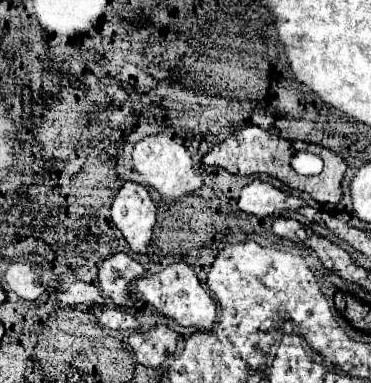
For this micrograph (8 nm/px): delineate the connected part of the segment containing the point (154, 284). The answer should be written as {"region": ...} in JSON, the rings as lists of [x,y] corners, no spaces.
{"region":[[[174,263],[152,277],[138,279],[138,293],[148,303],[152,303],[160,315],[174,319],[180,327],[204,327],[204,329],[214,327],[216,305],[208,295],[208,291],[200,285],[194,269],[186,263]]]}

